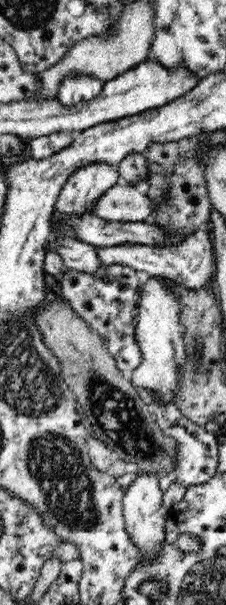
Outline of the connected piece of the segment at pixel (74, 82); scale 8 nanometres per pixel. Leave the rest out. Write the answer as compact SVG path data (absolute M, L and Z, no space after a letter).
M90 75L65 77L63 83L57 89L56 98L63 105L77 105L77 103L88 102L101 93L105 82L106 80L97 79Z

